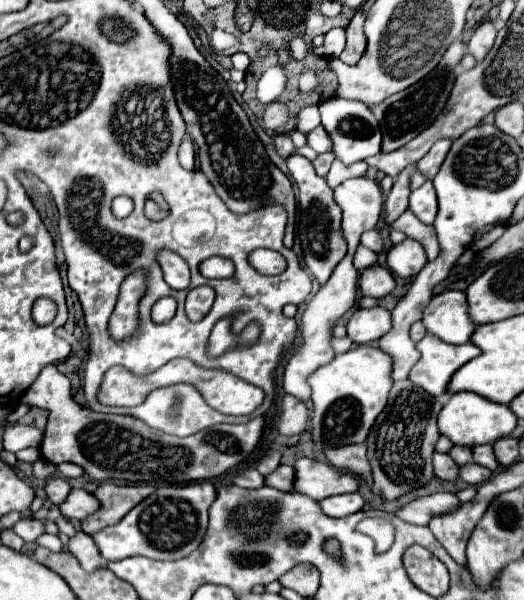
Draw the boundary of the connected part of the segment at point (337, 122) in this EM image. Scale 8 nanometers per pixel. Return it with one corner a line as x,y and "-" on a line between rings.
334,97
332,101
324,101
324,105
320,105
320,113
322,113
322,125
328,129
332,141
334,141
332,151
334,151
336,159
350,165
350,163
356,163
356,161
364,161
364,159
372,157
380,151
382,133
380,133
378,121
364,103

